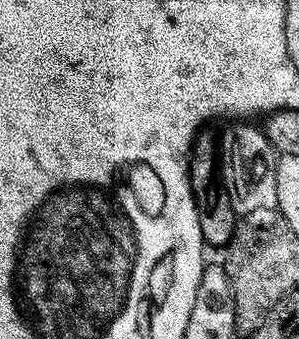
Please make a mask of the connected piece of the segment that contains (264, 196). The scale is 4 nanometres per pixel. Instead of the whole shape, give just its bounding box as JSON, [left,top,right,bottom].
[220,124,279,216]

